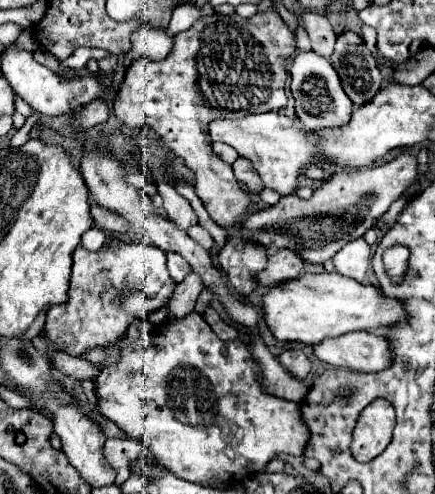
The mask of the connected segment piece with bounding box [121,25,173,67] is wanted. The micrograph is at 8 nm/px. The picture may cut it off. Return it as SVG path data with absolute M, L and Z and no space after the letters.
M143 25L133 33L133 51L121 57L121 61L125 67L129 67L137 59L161 59L171 51L171 45L173 39L169 35Z

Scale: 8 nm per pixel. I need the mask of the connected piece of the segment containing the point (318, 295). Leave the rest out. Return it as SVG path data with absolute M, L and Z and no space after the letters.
M303 273L279 289L263 295L265 321L277 341L299 341L317 345L325 337L339 337L349 331L385 333L393 323L407 321L405 303L385 297L375 285L361 285L339 273Z

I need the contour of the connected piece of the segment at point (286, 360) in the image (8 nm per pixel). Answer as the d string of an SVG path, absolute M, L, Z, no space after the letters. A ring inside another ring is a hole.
M285 349L281 353L279 361L297 379L305 379L307 373L309 373L309 369L311 369L311 361L309 361L309 357L301 349Z

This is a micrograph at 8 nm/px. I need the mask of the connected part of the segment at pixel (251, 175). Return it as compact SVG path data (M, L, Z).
M237 157L237 161L231 167L233 167L233 173L235 173L237 181L249 185L249 193L257 193L263 187L263 183L261 183L259 175L255 173L253 165L249 161L245 161L243 157Z

